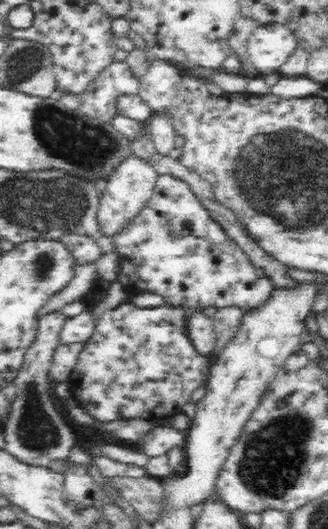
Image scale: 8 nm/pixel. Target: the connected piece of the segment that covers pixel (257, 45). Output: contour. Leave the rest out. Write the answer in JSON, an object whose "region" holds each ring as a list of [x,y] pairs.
{"region":[[[279,23],[261,24],[258,29],[254,29],[247,42],[247,57],[244,62],[258,75],[258,73],[277,72],[278,67],[284,63],[290,53],[298,46],[292,31],[285,25]]]}

